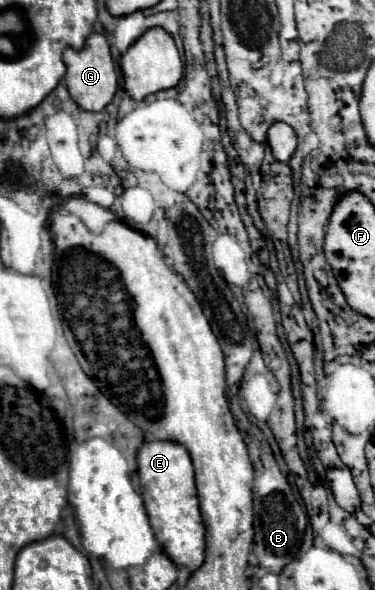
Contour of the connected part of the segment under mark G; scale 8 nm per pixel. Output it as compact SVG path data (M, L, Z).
M101 33L89 35L87 41L85 41L85 47L81 51L65 49L63 63L67 65L65 85L67 85L73 101L83 111L103 111L111 103L111 99L117 91L117 73L115 73L115 67L113 67L113 59L111 59L109 43L107 43L105 35L101 35Z

